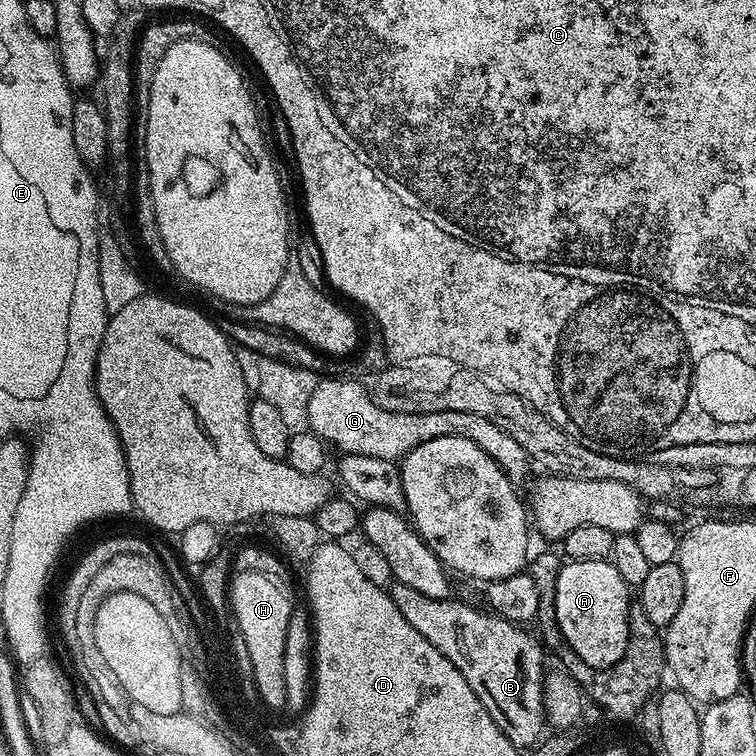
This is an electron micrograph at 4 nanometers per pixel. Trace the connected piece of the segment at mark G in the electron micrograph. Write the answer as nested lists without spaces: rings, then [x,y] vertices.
[[[317,379],[314,394],[310,394],[310,406],[308,407],[308,428],[315,432],[321,440],[327,442],[333,449],[341,448],[341,453],[352,453],[354,455],[370,455],[372,458],[382,458],[399,462],[410,450],[422,446],[422,442],[430,442],[434,438],[470,438],[506,474],[511,484],[517,486],[527,485],[528,468],[530,461],[526,450],[506,434],[506,430],[494,426],[487,418],[481,418],[478,414],[466,414],[466,410],[438,410],[437,412],[391,412],[382,407],[371,391],[368,392],[356,380],[324,380]]]

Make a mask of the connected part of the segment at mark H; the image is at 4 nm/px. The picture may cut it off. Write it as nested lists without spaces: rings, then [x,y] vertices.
[[[236,572],[230,580],[230,611],[245,638],[253,678],[258,679],[265,701],[271,704],[281,704],[282,700],[287,700],[286,636],[294,609],[294,602],[279,586],[281,585],[266,573]]]

